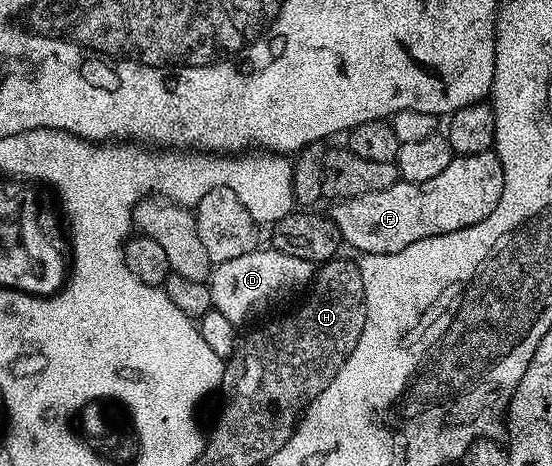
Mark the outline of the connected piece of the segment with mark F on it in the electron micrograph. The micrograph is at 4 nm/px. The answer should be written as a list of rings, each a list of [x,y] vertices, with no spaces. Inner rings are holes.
[[[493,150],[475,155],[457,155],[432,181],[423,183],[393,183],[388,189],[380,189],[380,193],[364,193],[360,197],[340,199],[328,211],[336,229],[340,229],[343,244],[347,248],[355,247],[362,255],[383,255],[384,253],[400,253],[400,249],[408,249],[416,241],[424,241],[424,237],[436,237],[444,233],[452,233],[456,229],[464,229],[468,225],[476,225],[476,221],[484,221],[492,209],[500,201],[500,193],[504,193],[504,169],[500,165]]]

